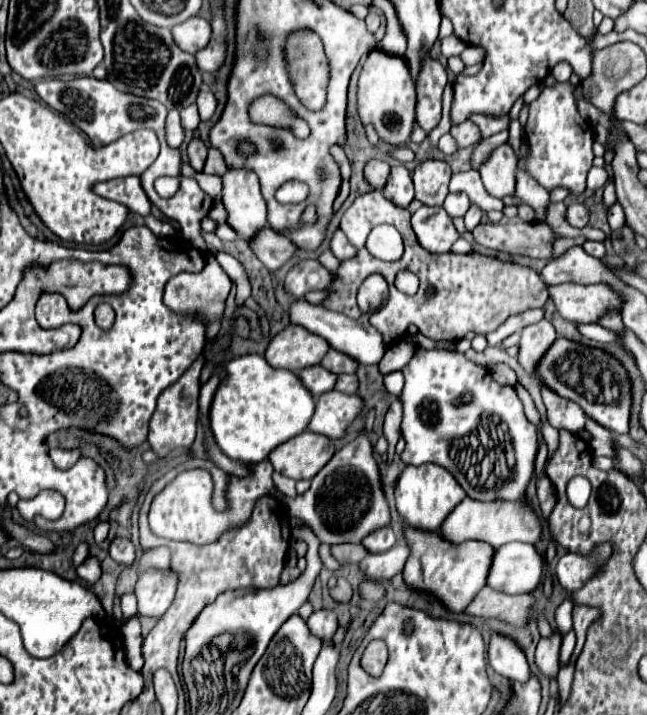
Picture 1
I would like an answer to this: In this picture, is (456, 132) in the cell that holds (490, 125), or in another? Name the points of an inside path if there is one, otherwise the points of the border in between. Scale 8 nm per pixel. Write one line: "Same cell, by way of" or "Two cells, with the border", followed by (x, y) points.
Two cells, with the border (469, 119), (471, 122), (473, 122), (473, 124), (476, 124), (479, 127), (479, 130), (482, 134), (482, 138)

